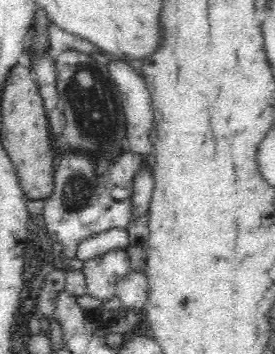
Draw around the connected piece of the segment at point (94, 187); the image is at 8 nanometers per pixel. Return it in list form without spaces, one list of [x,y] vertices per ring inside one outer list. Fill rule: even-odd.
[[[67,149],[62,153],[59,168],[54,173],[53,193],[43,200],[43,216],[49,237],[62,246],[63,261],[75,257],[78,243],[84,239],[108,229],[128,228],[133,217],[134,179],[142,165],[143,157],[131,150],[123,150],[116,162],[97,178],[93,172],[95,160],[91,156]],[[115,187],[127,189],[131,196],[121,203],[113,201],[111,191]]]

